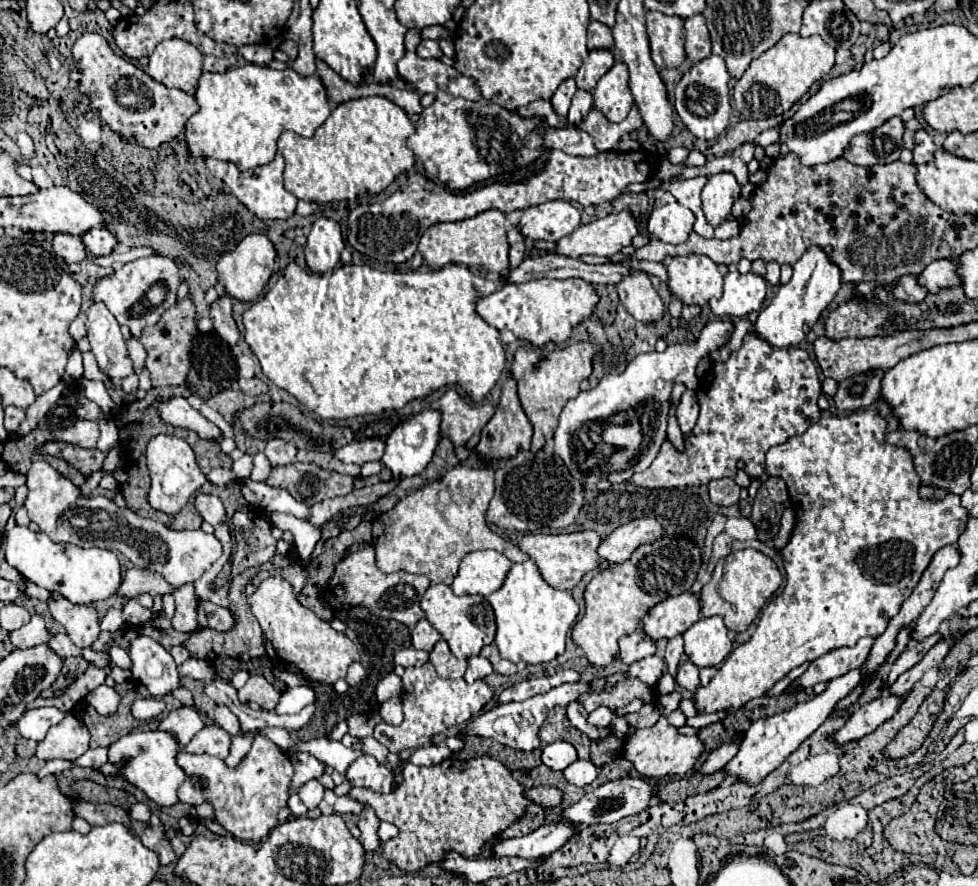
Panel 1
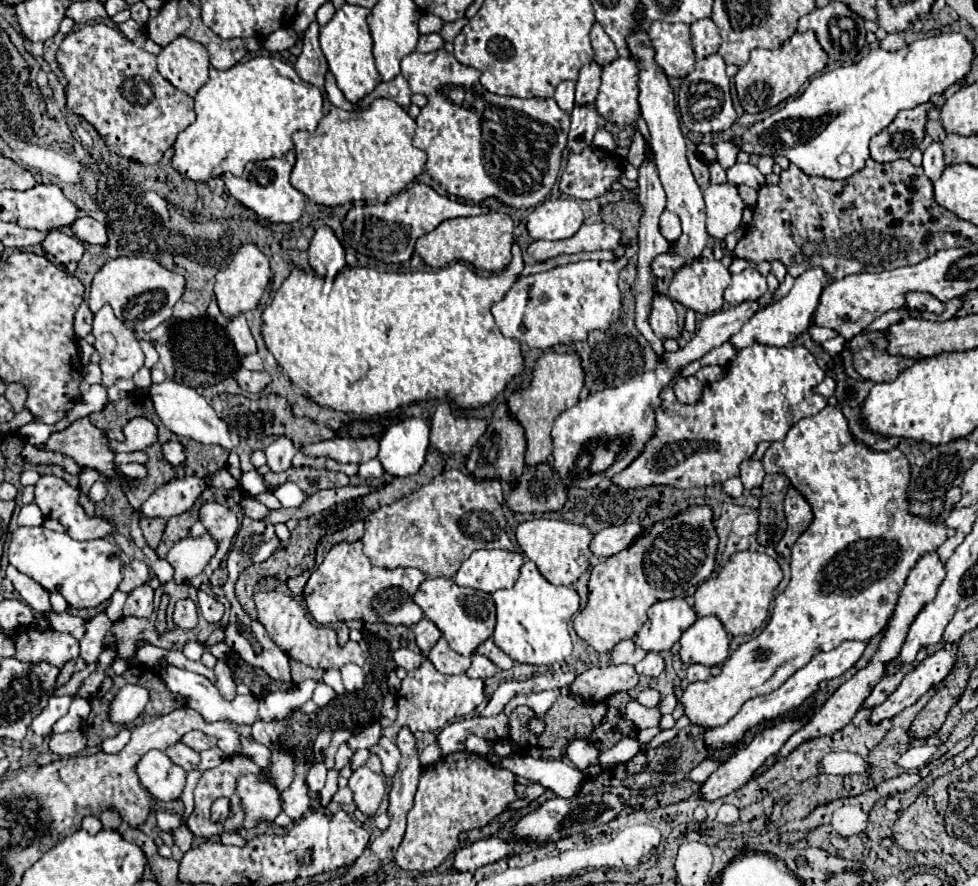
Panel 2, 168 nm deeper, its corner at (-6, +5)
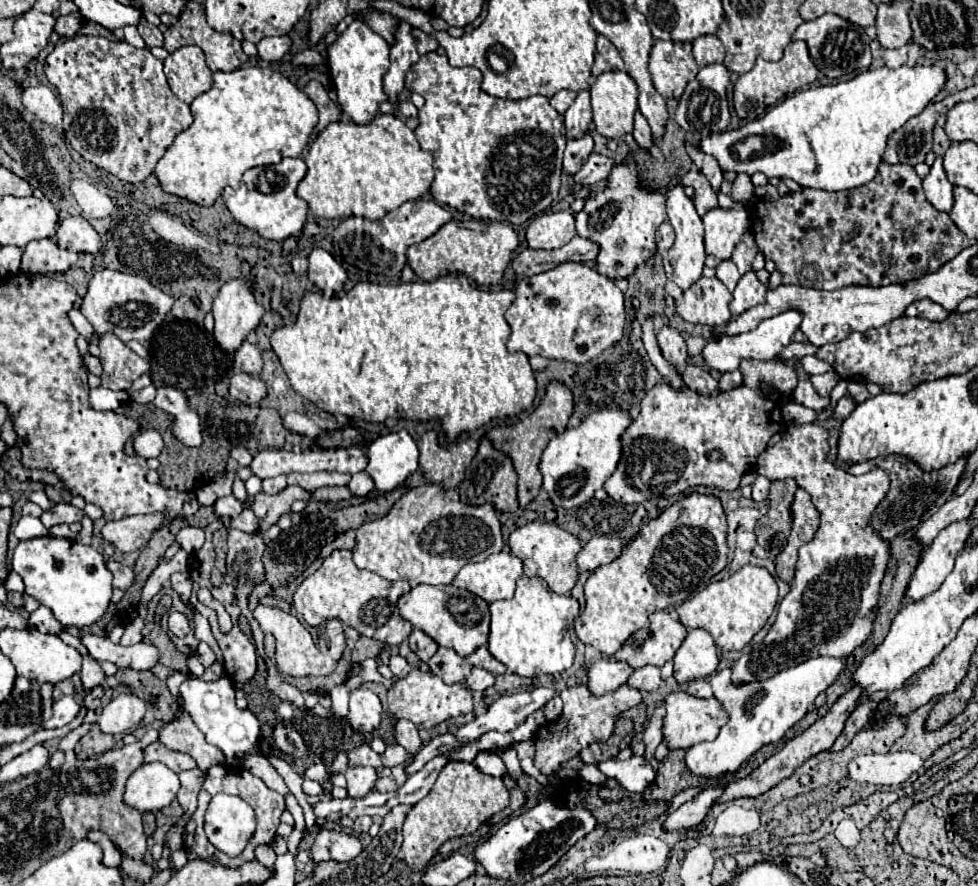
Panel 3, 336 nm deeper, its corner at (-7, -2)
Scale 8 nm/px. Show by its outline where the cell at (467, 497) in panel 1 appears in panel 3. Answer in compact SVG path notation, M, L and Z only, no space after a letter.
M423 484L411 488L387 516L357 528L353 560L357 568L379 574L385 580L407 580L417 584L451 584L457 572L469 564L501 552L503 534L497 510L491 502L481 506L459 500L455 488Z

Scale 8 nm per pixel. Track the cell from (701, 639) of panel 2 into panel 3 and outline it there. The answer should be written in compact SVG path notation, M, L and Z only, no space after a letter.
M689 630L675 658L675 680L685 684L695 678L707 678L717 672L719 648L707 630Z

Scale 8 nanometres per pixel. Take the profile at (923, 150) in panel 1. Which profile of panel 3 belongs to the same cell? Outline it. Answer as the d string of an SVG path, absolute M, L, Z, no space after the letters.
M937 156L927 178L923 180L923 190L925 190L925 196L927 200L937 206L937 210L945 210L949 212L951 210L951 204L953 204L953 186L951 182L947 180L947 174L945 174L945 168L943 168L943 157Z

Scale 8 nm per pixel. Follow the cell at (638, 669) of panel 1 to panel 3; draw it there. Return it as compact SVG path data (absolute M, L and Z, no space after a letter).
M643 666L643 668L637 668L631 678L627 680L629 686L637 688L637 690L657 690L659 684L661 684L661 674L659 674L659 668L657 666Z

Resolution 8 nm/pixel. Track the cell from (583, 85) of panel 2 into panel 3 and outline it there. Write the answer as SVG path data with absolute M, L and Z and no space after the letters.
M581 90L575 102L565 112L567 138L579 138L589 130L589 124L591 124L591 96L589 90Z

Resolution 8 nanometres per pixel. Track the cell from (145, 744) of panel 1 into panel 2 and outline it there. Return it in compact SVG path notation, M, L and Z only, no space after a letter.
M148 751L136 767L140 783L160 801L174 801L186 785L186 771L174 765L164 751Z

